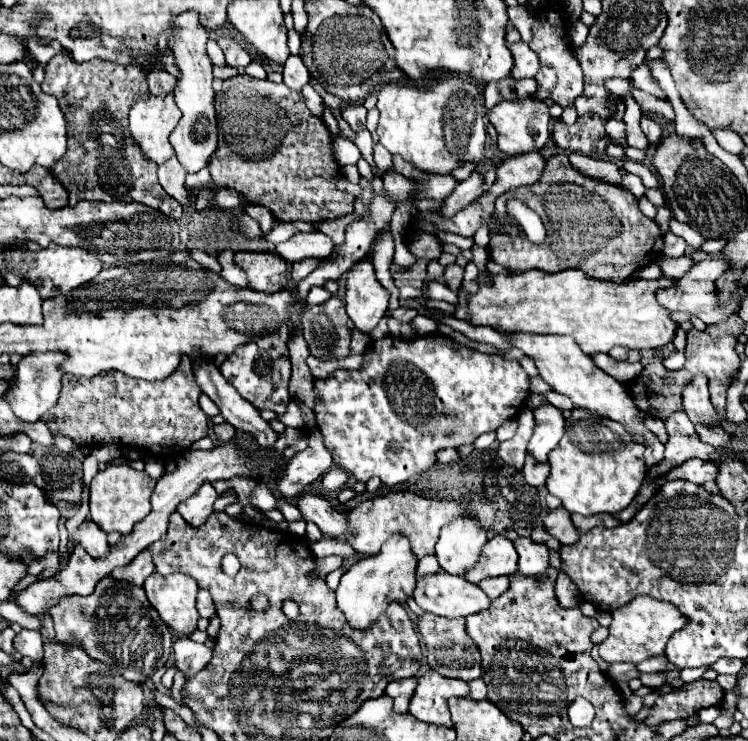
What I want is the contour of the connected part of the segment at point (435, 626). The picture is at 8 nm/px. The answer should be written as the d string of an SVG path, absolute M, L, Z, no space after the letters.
M425 614L419 618L419 632L427 644L427 662L433 670L447 678L475 680L481 676L481 656L477 646L465 632L465 618L443 618L435 614Z

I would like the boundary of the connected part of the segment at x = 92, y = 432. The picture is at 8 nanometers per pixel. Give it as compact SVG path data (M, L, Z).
M183 356L179 368L165 380L161 382L147 382L147 380L137 380L129 378L123 372L111 370L97 374L93 378L71 378L67 376L63 382L61 398L57 406L43 416L47 422L49 430L53 434L61 434L71 438L79 446L97 446L97 444L117 444L123 448L141 448L153 454L159 454L161 458L165 456L175 456L187 448L199 438L205 438L209 434L209 418L199 406L199 396L201 388L195 382L195 374L191 368L191 360Z

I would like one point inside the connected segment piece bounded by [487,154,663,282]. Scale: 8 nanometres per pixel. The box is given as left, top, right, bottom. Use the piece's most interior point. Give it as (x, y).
(599, 229)

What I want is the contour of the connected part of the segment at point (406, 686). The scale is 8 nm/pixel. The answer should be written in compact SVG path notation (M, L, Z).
M407 678L407 680L395 680L395 682L387 684L385 696L393 698L393 710L397 714L405 714L407 712L411 694L415 690L415 682L417 682L417 678Z

